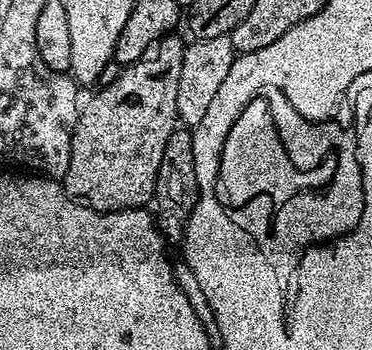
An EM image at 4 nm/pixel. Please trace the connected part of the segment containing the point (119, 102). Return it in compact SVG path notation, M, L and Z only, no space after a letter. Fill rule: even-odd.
M173 33L159 39L137 63L127 64L121 70L118 81L100 87L92 100L85 102L74 129L70 149L70 169L66 169L62 186L73 199L94 208L95 211L128 211L132 207L143 208L153 202L158 181L158 169L162 165L162 153L170 133L176 130L176 102L178 101L178 77L182 73L182 57L185 40Z

